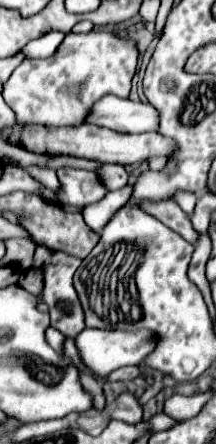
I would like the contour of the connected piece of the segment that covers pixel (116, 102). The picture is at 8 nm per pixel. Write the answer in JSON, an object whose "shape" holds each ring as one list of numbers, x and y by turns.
{"shape":[[107,95,91,107,91,115,87,115,85,123,117,133,147,133,157,129,159,117,149,103,135,103,131,99]]}

